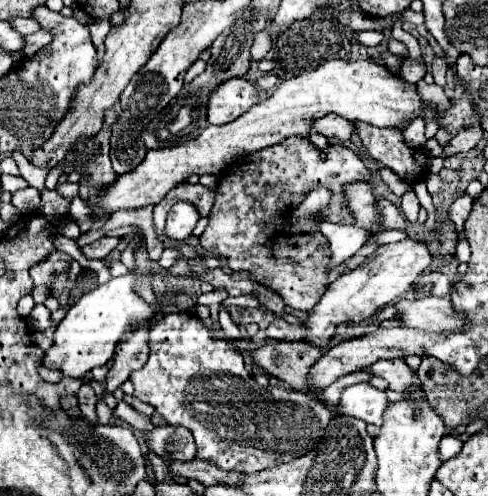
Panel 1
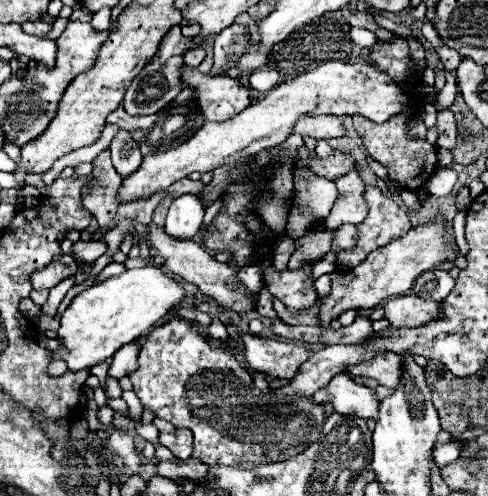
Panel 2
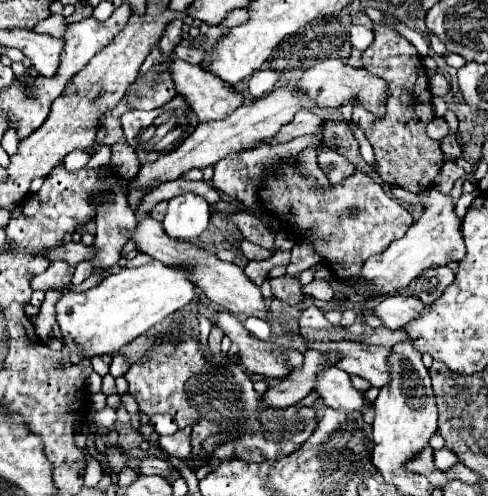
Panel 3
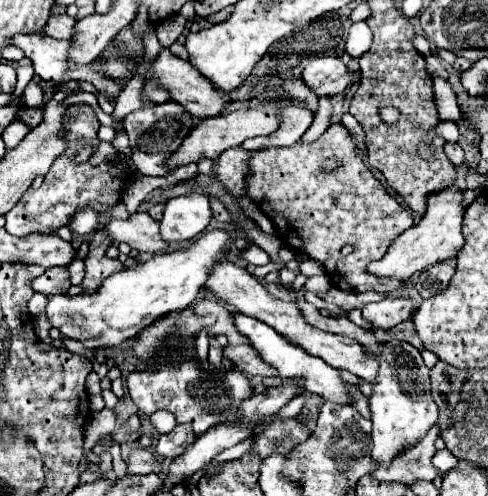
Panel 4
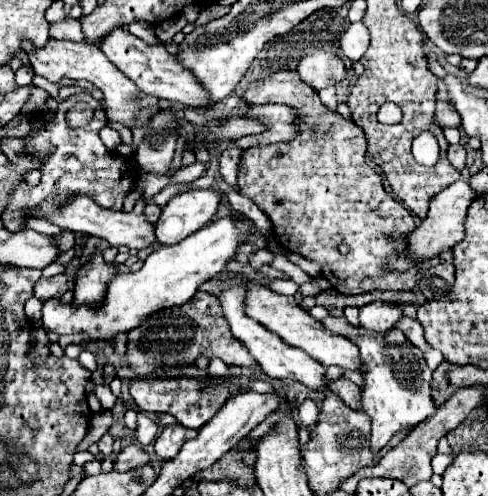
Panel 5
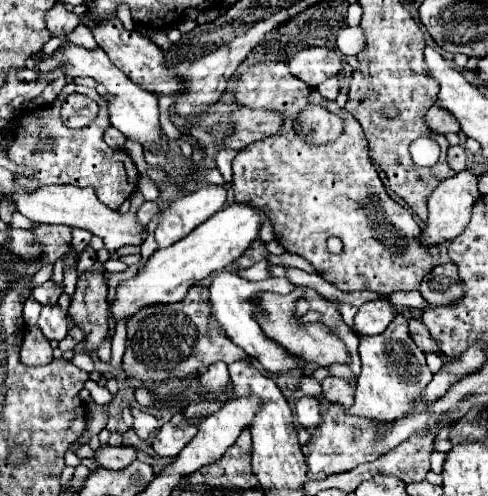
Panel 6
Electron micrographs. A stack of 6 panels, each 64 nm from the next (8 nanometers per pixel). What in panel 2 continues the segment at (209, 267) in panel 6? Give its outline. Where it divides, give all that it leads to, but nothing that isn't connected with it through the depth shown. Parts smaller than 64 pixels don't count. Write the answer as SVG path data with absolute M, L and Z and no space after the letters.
M158 266L126 270L124 274L108 278L102 284L94 284L76 296L68 310L60 316L56 336L60 348L52 352L52 356L62 358L70 372L90 370L92 366L114 356L114 352L124 344L146 334L184 298L184 294L184 288L168 278Z

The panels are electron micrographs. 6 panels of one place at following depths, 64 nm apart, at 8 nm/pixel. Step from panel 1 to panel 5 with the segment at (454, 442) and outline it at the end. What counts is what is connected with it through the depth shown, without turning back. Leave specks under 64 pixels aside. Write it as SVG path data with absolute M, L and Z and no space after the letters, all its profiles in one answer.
M436 454L434 458L432 458L432 468L434 468L434 474L444 474L444 470L452 464L452 460L454 460L454 454Z

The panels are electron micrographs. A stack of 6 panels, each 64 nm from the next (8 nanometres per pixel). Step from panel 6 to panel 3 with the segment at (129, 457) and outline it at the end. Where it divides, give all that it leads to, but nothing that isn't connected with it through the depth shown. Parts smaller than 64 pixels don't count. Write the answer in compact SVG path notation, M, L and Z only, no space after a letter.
M146 456L146 458L140 462L140 472L142 472L142 474L156 474L156 476L168 478L168 476L174 472L174 468L172 468L172 464L170 464L168 460L164 460L164 458L150 458L150 456Z

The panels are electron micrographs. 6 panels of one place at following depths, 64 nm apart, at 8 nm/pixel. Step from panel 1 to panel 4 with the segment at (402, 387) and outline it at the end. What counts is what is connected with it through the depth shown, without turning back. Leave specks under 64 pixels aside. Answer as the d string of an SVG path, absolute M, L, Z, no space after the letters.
M224 260L224 264L216 264L216 272L212 272L212 276L208 278L208 284L204 284L204 288L208 288L212 294L216 294L218 300L228 304L236 312L242 312L246 316L266 322L268 326L278 330L278 334L290 338L294 344L300 344L308 354L322 358L326 364L332 364L332 368L348 370L370 384L372 384L372 380L376 380L376 368L378 368L376 356L368 356L368 352L364 352L364 346L360 342L308 326L304 322L302 312L298 310L298 306L294 302L284 302L284 300L272 298L270 292L258 282L258 278L254 278L246 272L246 268L240 268L232 262Z

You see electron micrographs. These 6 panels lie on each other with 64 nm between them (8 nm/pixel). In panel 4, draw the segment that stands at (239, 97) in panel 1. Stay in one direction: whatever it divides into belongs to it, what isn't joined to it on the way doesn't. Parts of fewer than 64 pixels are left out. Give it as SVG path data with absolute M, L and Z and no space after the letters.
M164 48L158 56L158 60L152 64L152 68L148 70L148 76L152 80L156 80L158 84L162 84L168 92L170 98L180 102L192 116L196 118L212 118L222 114L224 106L232 100L236 100L236 96L228 94L228 96L220 96L220 92L216 92L216 88L212 88L212 84L208 84L208 80L204 80L204 76L200 76L200 72L196 72L196 68L192 68L192 64L188 64L186 60L176 58L168 48Z

